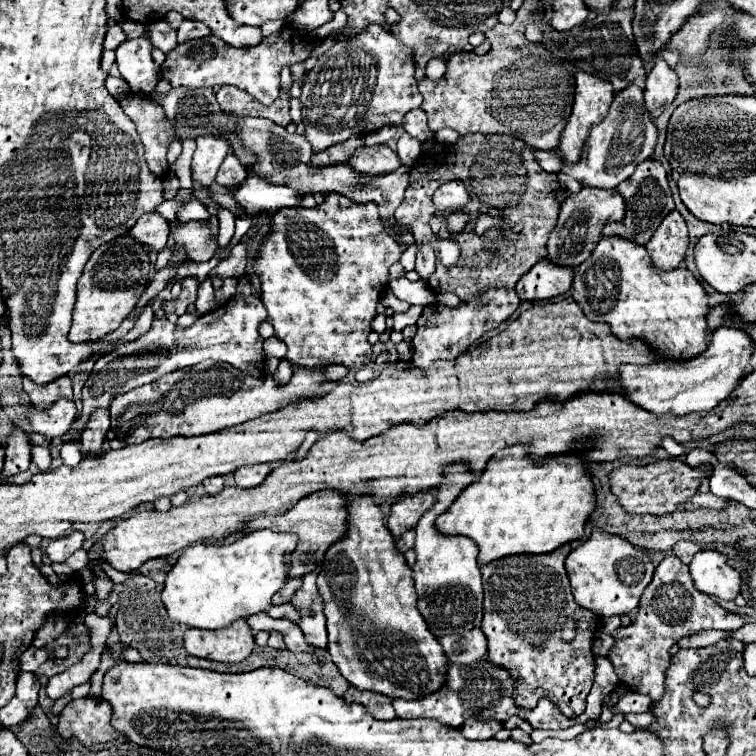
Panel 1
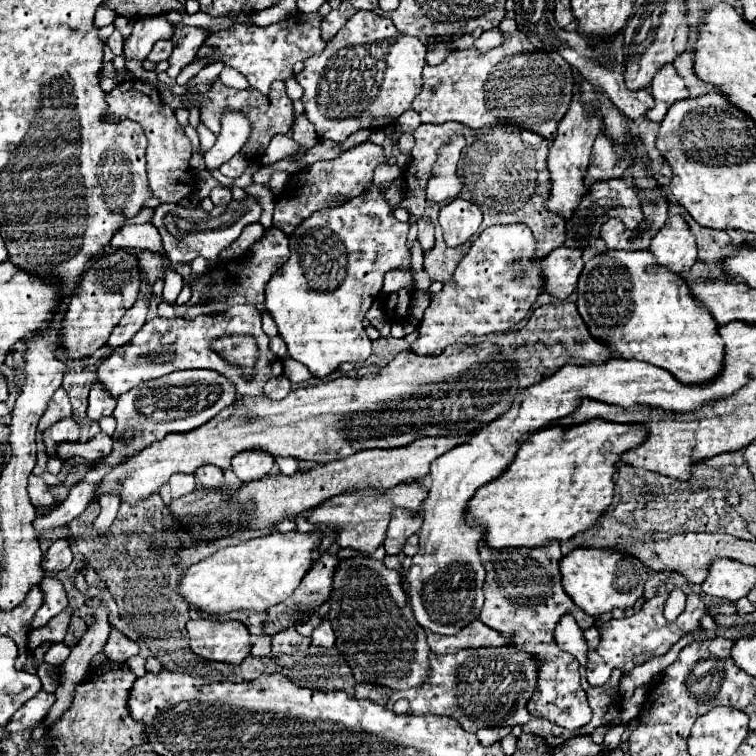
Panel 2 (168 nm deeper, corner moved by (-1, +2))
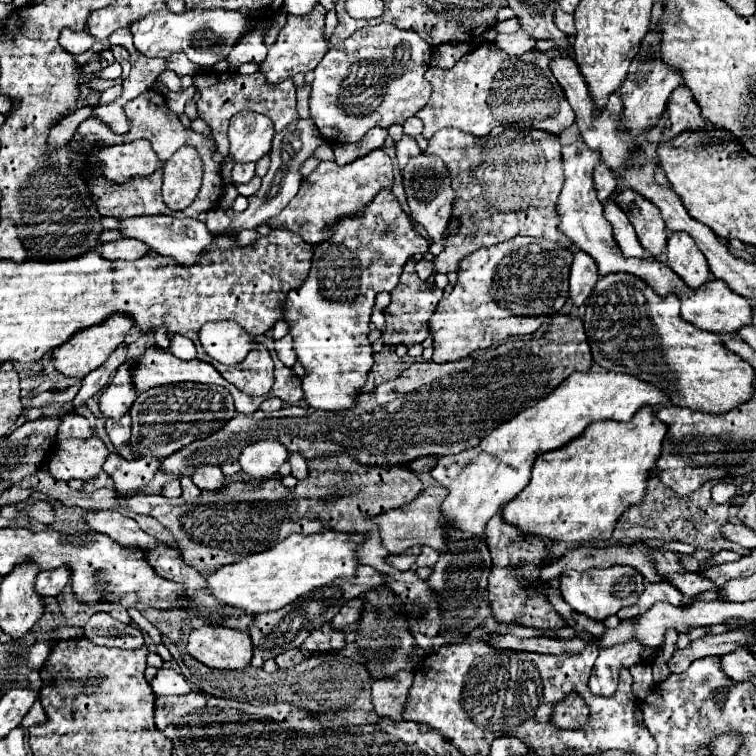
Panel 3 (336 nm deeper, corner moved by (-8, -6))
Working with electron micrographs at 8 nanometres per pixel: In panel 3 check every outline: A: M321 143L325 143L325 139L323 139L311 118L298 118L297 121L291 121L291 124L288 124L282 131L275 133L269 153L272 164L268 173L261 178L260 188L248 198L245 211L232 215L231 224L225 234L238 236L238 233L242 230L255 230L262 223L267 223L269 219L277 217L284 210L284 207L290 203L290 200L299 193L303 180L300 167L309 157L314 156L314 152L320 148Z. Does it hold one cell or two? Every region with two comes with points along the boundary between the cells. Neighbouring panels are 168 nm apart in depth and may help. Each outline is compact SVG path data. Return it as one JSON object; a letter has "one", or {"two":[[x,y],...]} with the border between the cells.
{"A":"one"}

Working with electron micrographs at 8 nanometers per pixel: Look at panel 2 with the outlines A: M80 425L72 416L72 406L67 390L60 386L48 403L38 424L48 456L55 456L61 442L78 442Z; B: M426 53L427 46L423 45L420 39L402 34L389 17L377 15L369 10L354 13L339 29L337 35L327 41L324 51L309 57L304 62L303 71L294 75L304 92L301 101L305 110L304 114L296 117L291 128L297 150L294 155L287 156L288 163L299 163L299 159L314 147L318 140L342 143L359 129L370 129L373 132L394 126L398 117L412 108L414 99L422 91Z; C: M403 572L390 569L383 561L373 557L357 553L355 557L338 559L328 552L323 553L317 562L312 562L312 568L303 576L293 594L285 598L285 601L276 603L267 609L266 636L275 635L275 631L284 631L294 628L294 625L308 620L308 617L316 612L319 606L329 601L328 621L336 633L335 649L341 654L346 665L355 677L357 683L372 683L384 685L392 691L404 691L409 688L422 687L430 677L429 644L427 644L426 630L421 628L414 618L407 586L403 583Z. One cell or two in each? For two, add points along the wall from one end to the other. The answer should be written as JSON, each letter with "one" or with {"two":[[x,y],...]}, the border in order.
{"A":{"two":[[71,416],[60,418],[42,432]]},"B":{"two":[[303,114],[312,124],[318,139]]},"C":{"two":[[339,560],[333,569],[328,600]]}}

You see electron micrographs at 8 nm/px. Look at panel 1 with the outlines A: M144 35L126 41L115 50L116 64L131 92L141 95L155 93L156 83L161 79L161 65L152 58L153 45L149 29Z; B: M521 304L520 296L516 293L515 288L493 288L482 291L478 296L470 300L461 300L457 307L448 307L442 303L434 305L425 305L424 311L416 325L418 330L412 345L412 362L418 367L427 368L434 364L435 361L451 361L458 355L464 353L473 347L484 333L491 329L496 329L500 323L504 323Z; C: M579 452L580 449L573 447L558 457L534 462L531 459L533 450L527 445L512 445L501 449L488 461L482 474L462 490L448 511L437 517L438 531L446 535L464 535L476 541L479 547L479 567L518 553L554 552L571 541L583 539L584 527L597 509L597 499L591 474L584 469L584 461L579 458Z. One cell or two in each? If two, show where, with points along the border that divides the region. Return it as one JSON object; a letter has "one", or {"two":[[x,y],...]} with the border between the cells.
{"A":"one","B":"one","C":"one"}

